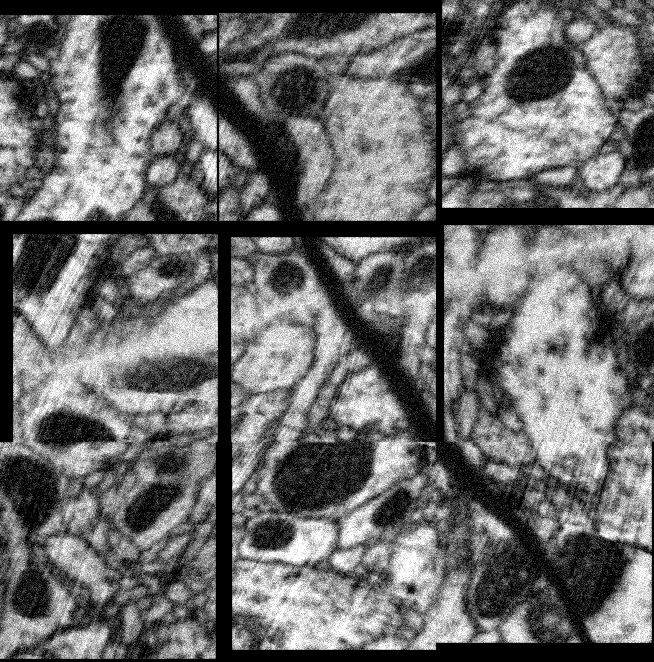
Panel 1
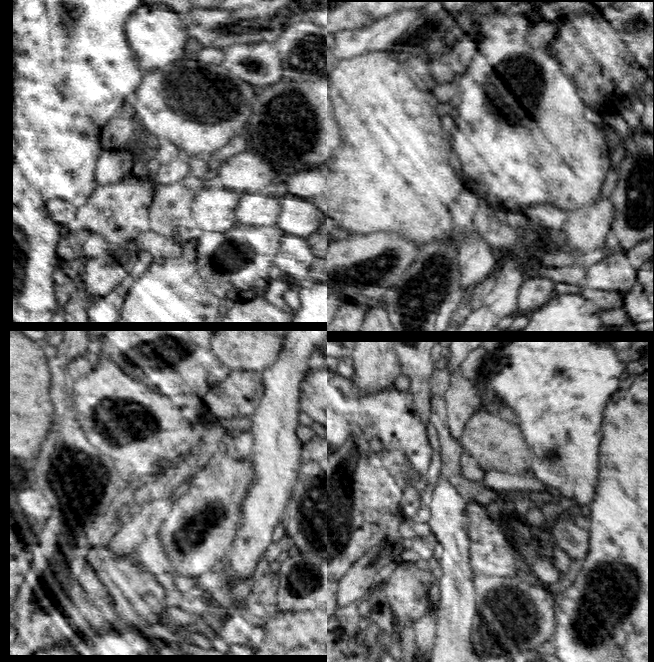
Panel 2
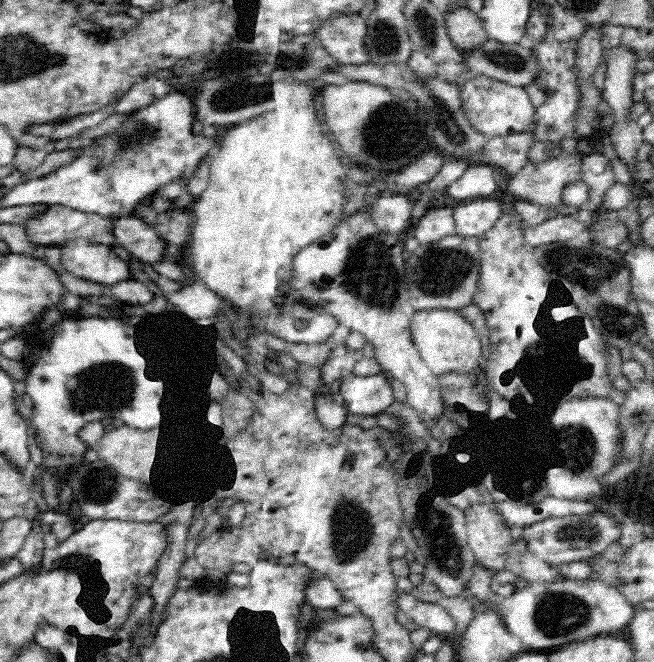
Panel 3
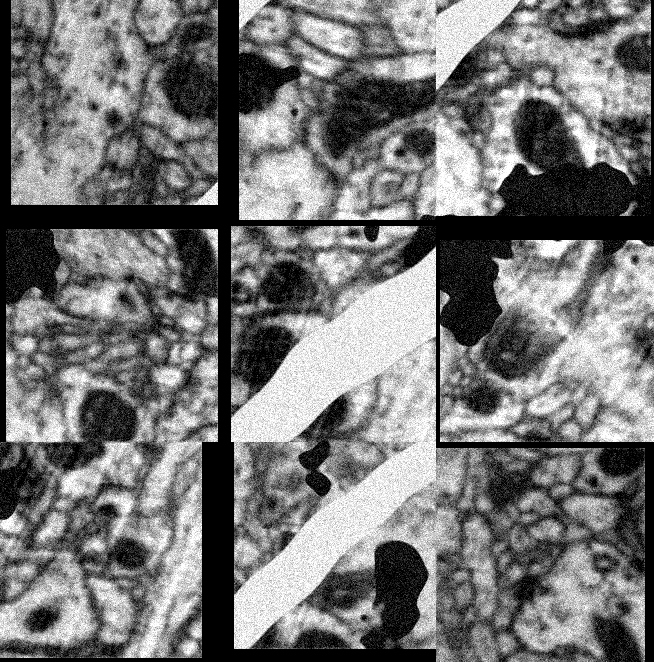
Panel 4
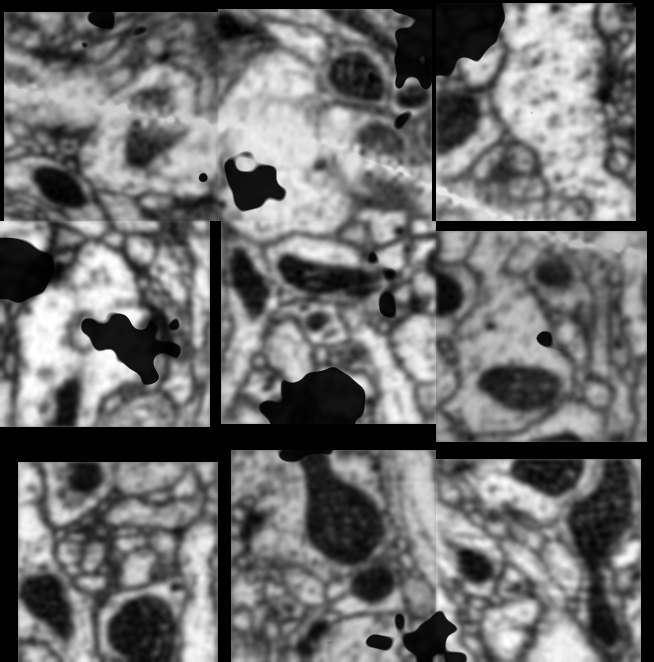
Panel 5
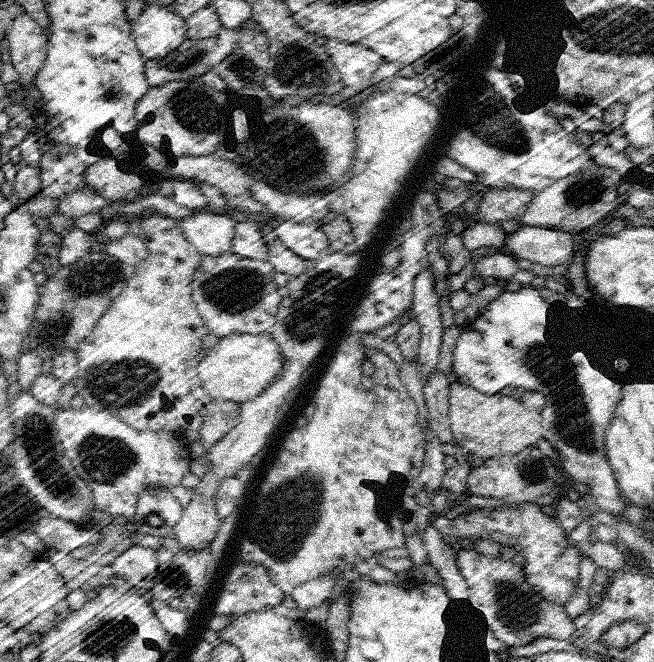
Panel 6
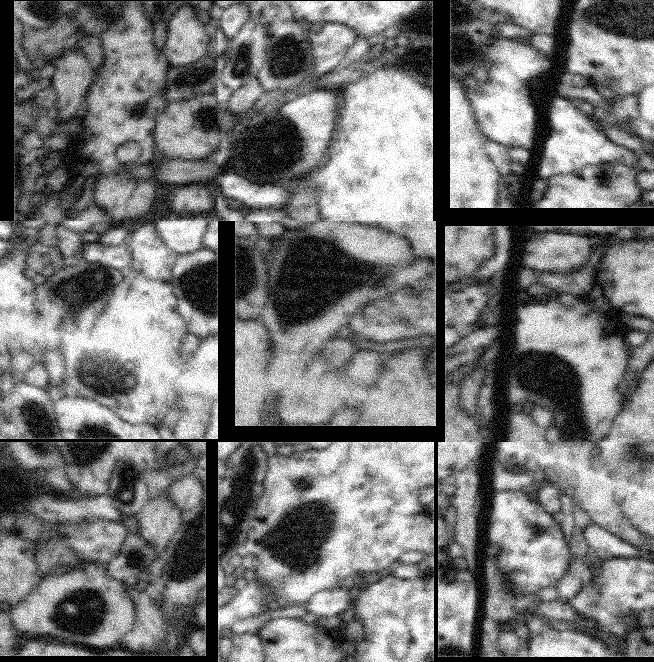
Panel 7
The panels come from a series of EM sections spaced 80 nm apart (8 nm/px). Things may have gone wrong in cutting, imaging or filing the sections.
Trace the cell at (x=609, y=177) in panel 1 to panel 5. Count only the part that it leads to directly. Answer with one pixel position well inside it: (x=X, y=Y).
(x=121, y=210)

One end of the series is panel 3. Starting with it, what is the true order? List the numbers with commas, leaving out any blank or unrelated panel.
3, 7, 6, 4, 5, 2, 1

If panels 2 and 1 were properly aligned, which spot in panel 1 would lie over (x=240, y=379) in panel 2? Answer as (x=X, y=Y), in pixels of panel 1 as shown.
(x=252, y=402)

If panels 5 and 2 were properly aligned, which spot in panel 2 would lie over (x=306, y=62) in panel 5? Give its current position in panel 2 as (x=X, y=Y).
(x=347, y=64)

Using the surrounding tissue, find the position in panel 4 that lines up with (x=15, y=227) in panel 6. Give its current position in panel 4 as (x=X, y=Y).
(x=20, y=193)

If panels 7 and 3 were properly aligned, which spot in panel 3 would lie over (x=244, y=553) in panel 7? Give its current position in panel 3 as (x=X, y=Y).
(x=400, y=540)

